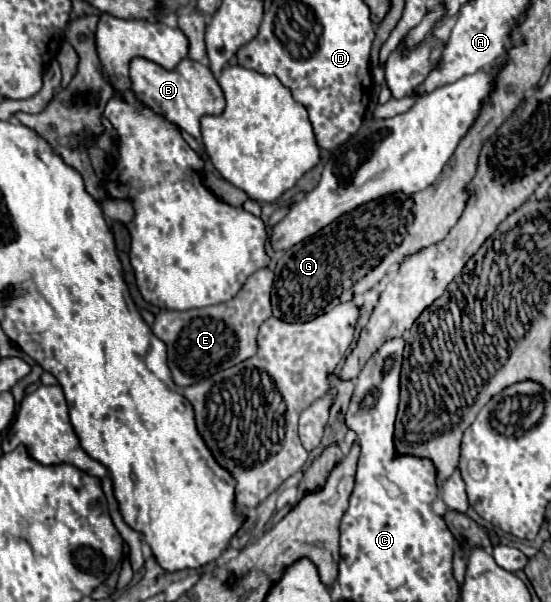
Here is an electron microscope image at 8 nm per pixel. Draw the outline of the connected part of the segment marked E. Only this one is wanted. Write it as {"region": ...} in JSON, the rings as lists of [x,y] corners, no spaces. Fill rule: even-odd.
{"region":[[[262,268],[246,280],[246,284],[230,302],[184,312],[160,310],[156,314],[152,332],[168,346],[168,366],[172,370],[176,386],[186,388],[212,376],[212,372],[230,368],[232,364],[240,364],[242,360],[254,356],[258,326],[272,316],[270,308],[272,282],[274,282],[272,270]]]}

